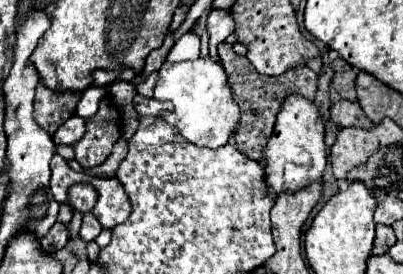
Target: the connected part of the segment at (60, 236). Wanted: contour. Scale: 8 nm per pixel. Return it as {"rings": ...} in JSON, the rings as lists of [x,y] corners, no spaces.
{"rings":[[[57,221],[45,235],[45,241],[41,241],[41,247],[45,253],[53,253],[53,249],[61,249],[65,247],[65,243],[67,243],[67,227]]]}

